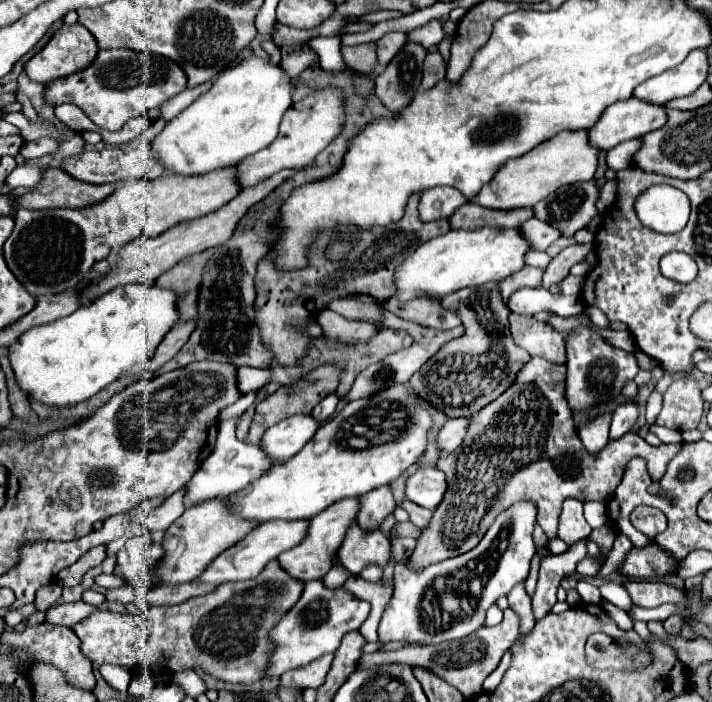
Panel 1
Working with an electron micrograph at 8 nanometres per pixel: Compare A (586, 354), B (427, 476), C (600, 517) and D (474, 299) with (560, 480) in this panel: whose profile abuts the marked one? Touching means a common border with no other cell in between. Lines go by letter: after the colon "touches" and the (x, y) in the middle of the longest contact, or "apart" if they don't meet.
A: touches (564, 388)
B: touches (444, 488)
C: touches (595, 500)
D: touches (503, 391)

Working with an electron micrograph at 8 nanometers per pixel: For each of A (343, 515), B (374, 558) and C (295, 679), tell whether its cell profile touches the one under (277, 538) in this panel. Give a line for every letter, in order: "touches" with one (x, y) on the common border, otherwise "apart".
A: touches (297, 543)
B: apart
C: apart

